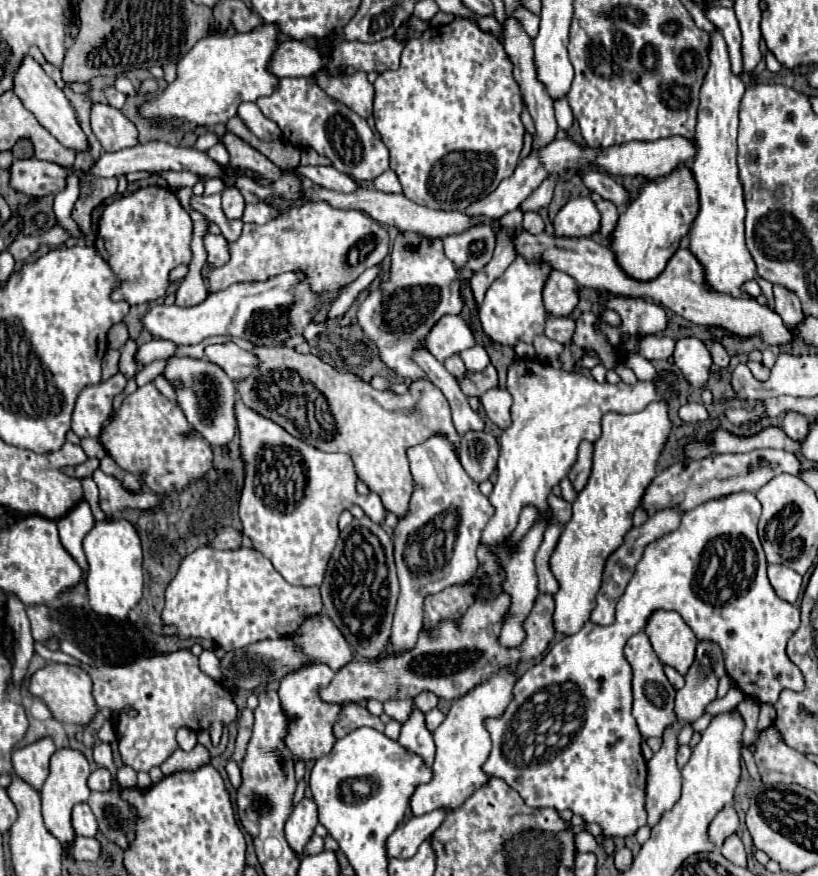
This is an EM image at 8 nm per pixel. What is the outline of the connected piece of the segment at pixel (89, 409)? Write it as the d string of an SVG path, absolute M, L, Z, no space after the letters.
M116 373L108 381L100 385L86 387L74 407L72 415L72 431L78 437L98 437L104 421L112 411L112 401L118 393L122 393L127 385L123 374Z

